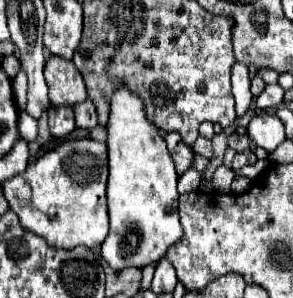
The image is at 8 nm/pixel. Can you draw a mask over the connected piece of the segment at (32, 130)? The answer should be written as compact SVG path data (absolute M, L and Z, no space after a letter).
M20 112L18 126L20 126L20 134L22 134L22 138L24 138L24 140L34 142L34 140L38 138L38 120L28 118L24 112Z

